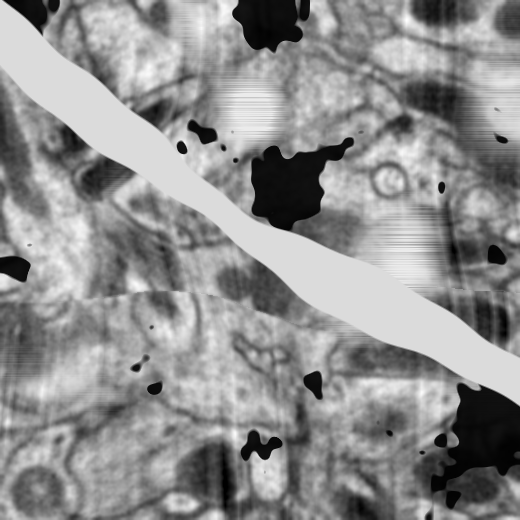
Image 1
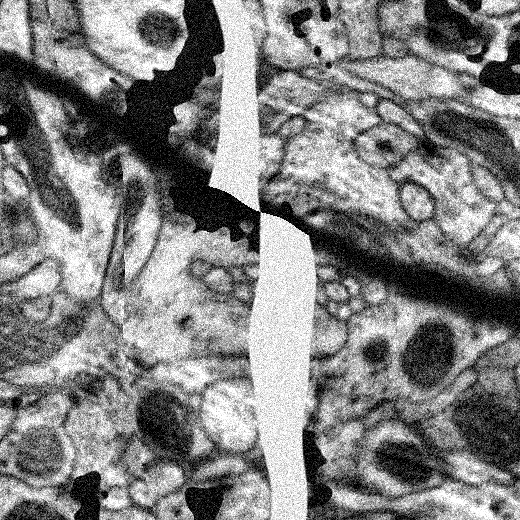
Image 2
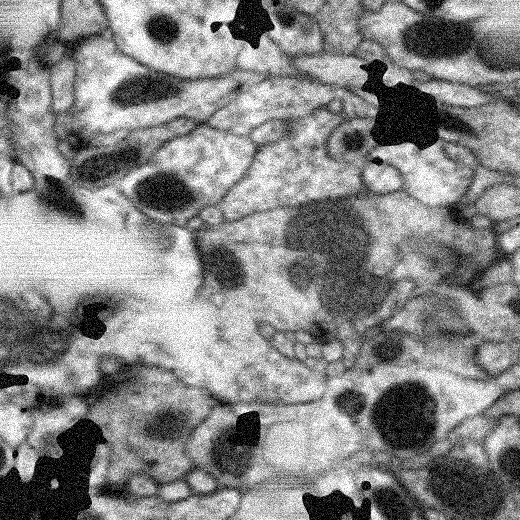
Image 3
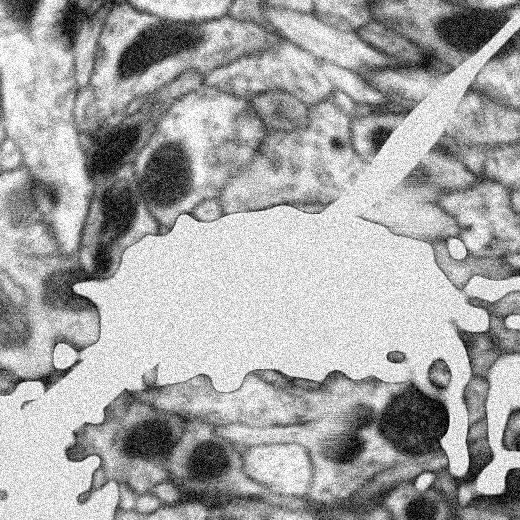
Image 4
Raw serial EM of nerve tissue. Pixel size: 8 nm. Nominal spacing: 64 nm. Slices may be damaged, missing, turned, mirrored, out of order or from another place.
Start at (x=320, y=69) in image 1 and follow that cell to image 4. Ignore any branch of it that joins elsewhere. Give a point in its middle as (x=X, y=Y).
(x=326, y=168)

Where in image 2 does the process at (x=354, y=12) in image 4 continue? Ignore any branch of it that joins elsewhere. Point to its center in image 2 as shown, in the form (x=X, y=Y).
(x=360, y=12)

